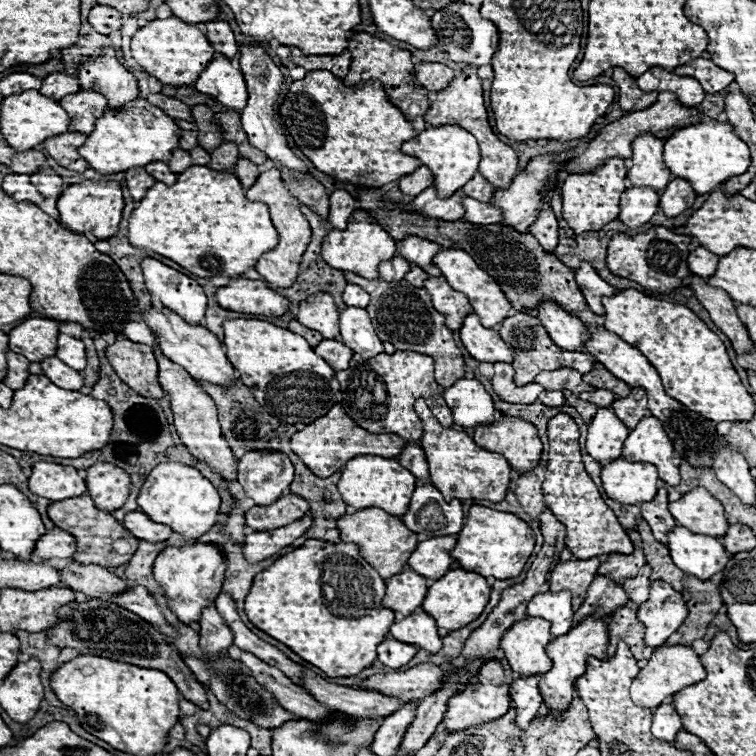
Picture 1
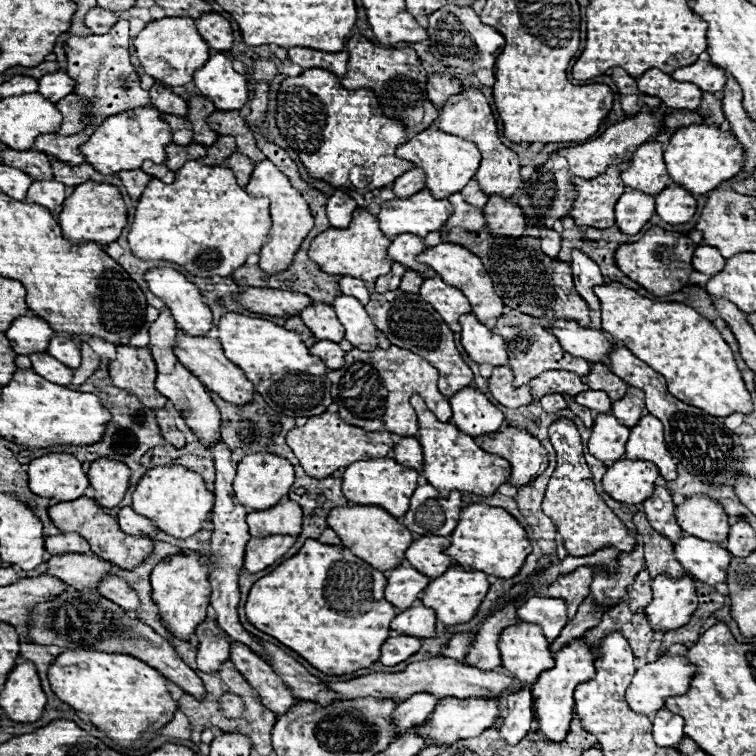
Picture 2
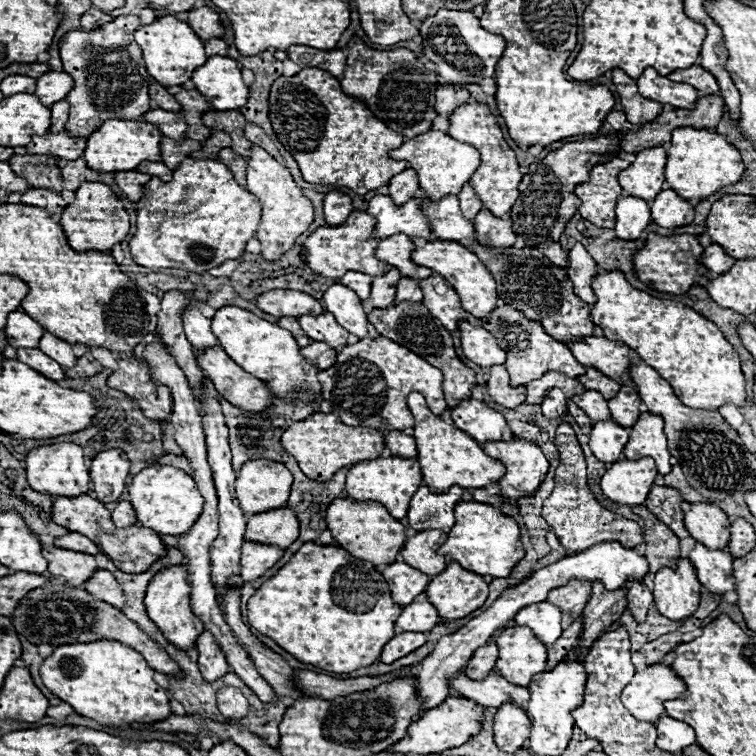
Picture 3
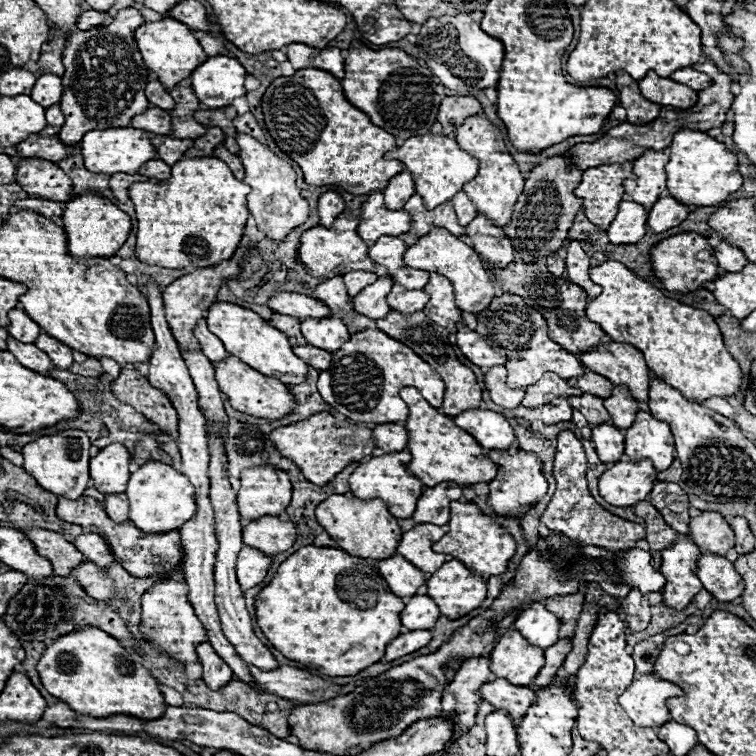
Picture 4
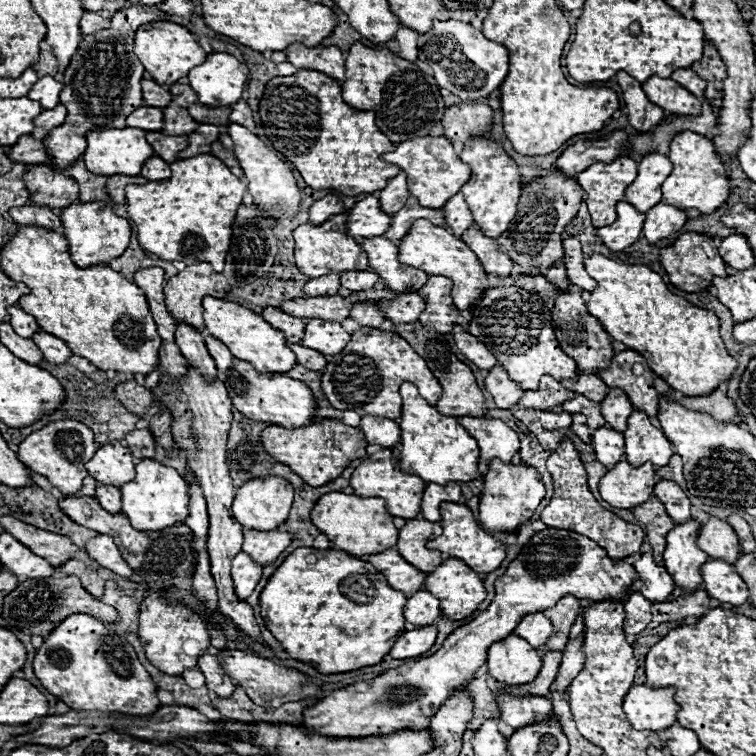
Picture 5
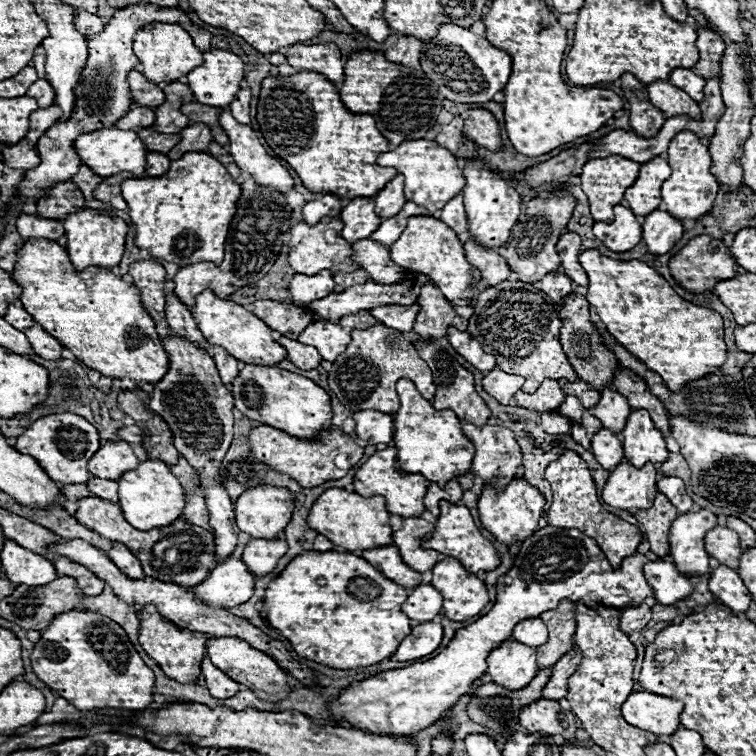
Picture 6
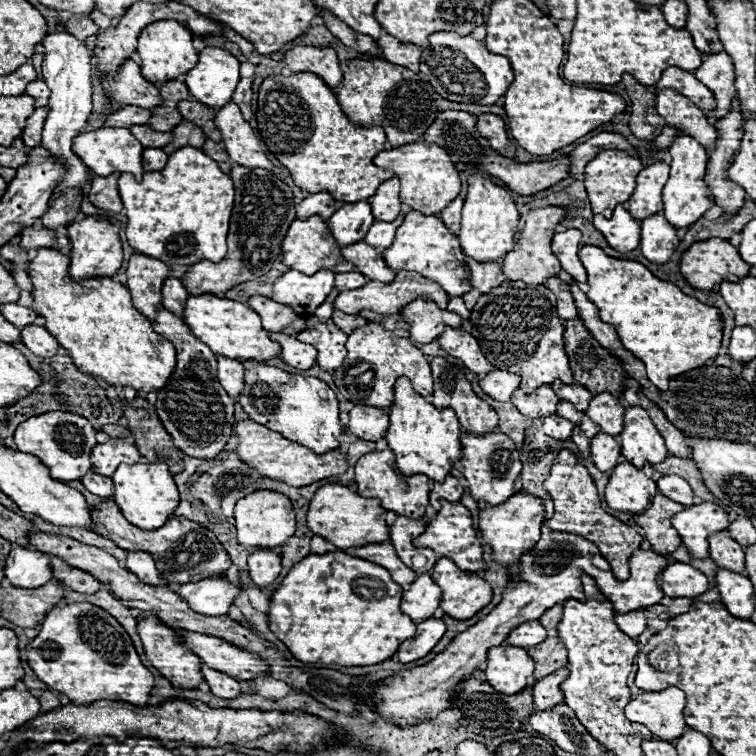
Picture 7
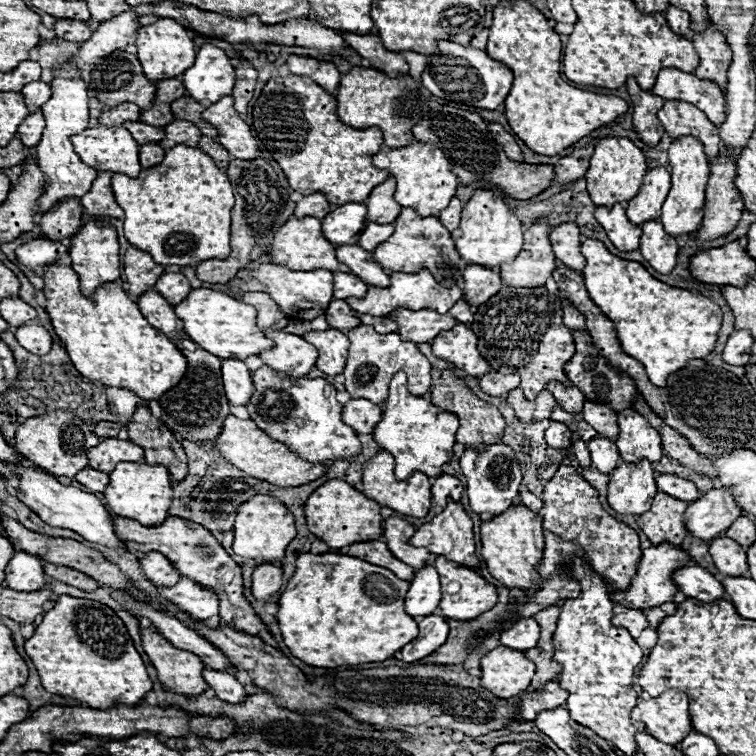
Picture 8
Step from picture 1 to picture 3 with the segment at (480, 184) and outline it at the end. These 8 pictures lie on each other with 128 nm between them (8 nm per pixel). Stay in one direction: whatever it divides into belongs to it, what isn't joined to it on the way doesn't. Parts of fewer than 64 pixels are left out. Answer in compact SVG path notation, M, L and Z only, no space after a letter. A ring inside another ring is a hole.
M466 184L462 188L462 192L458 194L458 198L460 198L460 208L462 208L462 214L464 214L466 220L472 220L482 210L482 202L474 194L474 188L470 184Z

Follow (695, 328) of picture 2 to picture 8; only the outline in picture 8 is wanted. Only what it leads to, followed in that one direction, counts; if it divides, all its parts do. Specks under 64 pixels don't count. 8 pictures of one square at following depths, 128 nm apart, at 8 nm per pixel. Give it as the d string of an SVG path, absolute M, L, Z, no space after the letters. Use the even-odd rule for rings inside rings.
M566 222L562 226L556 226L550 232L550 240L552 240L552 248L556 258L570 270L576 270L578 274L582 274L584 270L584 282L588 288L590 298L594 300L594 304L604 312L606 318L610 318L616 326L618 332L618 340L622 344L622 350L636 358L638 362L642 362L646 366L648 378L652 384L656 386L666 386L666 378L674 372L684 368L690 360L696 358L706 358L718 340L718 332L720 332L720 322L722 322L722 310L706 296L696 296L688 290L682 288L674 288L668 286L656 278L652 278L648 274L648 270L638 264L638 262L630 262L630 260L622 260L614 254L610 254L606 250L606 246L598 240L584 240L580 242L580 232L578 232L578 224L576 222Z

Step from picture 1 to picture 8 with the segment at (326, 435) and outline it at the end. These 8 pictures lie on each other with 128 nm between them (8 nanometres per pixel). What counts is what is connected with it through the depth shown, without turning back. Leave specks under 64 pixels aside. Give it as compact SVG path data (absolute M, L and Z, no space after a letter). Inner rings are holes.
M232 414L224 420L222 434L214 440L212 446L220 450L228 462L244 470L248 476L266 480L276 486L302 486L318 480L328 470L326 464L306 462L304 458L298 458L298 454L294 454L284 442L274 442L266 432L258 430L258 426L252 420L240 420Z

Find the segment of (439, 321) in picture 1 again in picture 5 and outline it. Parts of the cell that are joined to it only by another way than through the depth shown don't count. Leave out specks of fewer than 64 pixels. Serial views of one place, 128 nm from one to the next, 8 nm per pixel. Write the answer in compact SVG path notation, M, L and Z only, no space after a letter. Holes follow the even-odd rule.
M420 322L394 324L392 330L396 334L400 334L406 342L410 342L410 346L414 348L414 352L420 354L426 360L428 368L440 380L442 390L444 390L442 398L436 404L436 410L440 414L446 414L446 416L484 416L484 410L482 410L482 406L484 406L484 394L478 388L472 370L454 356L454 352L450 350L450 346L448 346L448 342L444 340L442 334L438 334L436 330L426 330L426 326L422 326Z

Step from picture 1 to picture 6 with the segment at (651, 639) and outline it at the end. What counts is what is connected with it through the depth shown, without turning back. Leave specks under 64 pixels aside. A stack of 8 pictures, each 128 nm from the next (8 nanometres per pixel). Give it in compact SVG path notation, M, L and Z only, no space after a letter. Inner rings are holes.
M708 510L680 514L670 528L670 556L682 574L708 574L710 556L704 550L704 534L714 528L716 516Z

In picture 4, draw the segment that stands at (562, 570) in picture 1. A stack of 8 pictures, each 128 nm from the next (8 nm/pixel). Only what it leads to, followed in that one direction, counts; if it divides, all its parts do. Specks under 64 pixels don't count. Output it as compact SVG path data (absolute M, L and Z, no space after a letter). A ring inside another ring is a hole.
M578 590L578 594L566 594L562 598L546 598L544 606L560 618L560 638L566 638L574 632L576 620L582 612L582 602L584 602L582 590Z

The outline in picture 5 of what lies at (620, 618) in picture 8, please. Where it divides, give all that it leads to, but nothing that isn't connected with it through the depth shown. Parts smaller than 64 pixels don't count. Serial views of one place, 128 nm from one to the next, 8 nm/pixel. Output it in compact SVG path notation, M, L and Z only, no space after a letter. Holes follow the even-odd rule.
M638 592L628 596L628 600L624 602L624 610L626 610L624 632L626 634L638 634L648 626L648 622L650 622L650 606L652 606L652 602L642 598L642 594L638 594Z

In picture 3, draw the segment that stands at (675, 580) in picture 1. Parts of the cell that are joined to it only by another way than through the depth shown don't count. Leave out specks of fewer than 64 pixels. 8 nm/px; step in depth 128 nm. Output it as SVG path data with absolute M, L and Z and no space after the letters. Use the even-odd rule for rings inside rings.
M634 506L634 514L644 520L644 544L650 572L656 574L660 568L674 568L680 558L678 538L670 528L666 528L654 514L646 510L646 506Z

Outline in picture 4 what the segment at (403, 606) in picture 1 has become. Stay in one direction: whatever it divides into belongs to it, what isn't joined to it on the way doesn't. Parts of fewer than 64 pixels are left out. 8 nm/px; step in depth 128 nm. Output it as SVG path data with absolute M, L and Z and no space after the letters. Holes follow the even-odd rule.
M398 554L392 558L380 560L378 568L380 568L384 580L388 582L390 590L398 598L404 598L404 600L412 598L416 594L416 590L422 586L422 582L426 582L426 574Z

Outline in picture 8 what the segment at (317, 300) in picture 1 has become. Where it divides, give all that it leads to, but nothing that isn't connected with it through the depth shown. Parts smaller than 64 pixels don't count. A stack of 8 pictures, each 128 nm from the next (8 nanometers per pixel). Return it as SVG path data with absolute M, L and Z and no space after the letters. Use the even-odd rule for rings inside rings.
M322 330L322 332L306 332L302 338L318 348L318 360L316 366L330 376L342 374L346 366L346 354L348 354L348 336L340 330Z

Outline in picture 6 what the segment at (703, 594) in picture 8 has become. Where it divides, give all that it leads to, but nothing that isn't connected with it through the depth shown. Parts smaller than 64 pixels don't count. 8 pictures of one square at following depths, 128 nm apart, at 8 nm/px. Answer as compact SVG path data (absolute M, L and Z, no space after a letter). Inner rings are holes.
M540 528L536 530L530 538L526 538L526 542L522 542L522 548L514 560L514 566L500 576L500 582L496 582L496 602L492 606L490 612L486 612L482 618L478 618L476 622L472 622L470 626L458 630L458 634L448 642L448 646L434 658L426 660L426 662L414 662L406 668L398 668L398 670L386 670L380 672L378 676L360 680L350 684L346 690L340 692L340 696L332 702L328 702L328 714L330 714L330 724L336 726L350 726L356 730L366 730L366 732L374 732L374 734L384 734L384 736L412 736L428 726L432 726L434 722L438 722L442 718L442 714L446 710L450 710L460 696L464 696L472 682L476 678L480 678L486 672L486 658L490 654L490 650L494 650L498 644L502 644L504 640L510 638L514 626L526 618L536 618L542 612L554 610L560 600L568 598L572 602L584 602L588 606L606 606L606 608L626 608L628 604L642 604L646 598L652 598L652 590L654 590L654 598L658 604L674 604L682 598L686 598L692 592L692 584L690 578L680 574L676 570L676 566L672 562L664 562L664 560L650 560L644 554L632 554L630 558L626 558L618 568L612 568L610 562L606 560L606 556L602 554L602 550L598 548L598 544L588 538L586 534L582 534L576 528Z

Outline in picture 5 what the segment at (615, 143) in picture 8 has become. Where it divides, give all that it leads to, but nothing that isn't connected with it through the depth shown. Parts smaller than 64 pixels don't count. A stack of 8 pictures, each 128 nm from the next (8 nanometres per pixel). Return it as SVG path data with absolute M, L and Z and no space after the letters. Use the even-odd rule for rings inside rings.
M618 158L610 164L596 162L576 176L586 192L586 204L596 228L610 226L616 220L616 204L624 200L624 190L636 178L636 162L632 158Z

